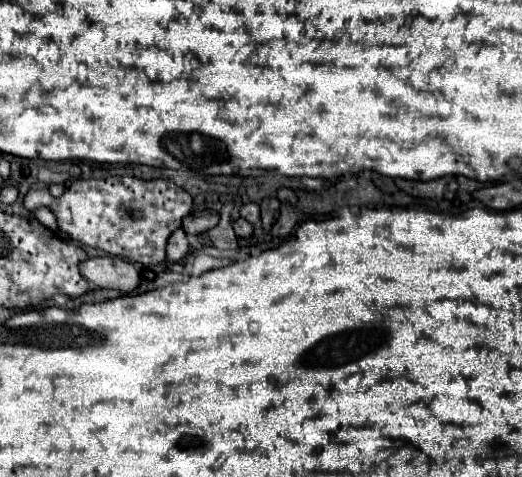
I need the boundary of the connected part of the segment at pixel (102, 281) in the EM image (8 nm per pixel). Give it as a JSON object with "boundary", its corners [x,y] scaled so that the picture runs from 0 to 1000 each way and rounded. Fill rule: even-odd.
{"boundary":[[[174,539],[170,547],[155,551],[151,568],[186,602],[220,606],[232,614],[251,614],[266,602],[262,564],[232,539]]]}

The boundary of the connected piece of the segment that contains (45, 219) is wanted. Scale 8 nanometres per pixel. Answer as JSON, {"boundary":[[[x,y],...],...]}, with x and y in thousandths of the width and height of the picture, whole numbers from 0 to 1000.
{"boundary":[[[75,434],[75,438],[67,442],[67,455],[71,455],[71,463],[75,463],[79,472],[86,472],[90,480],[109,484],[109,455],[98,447],[94,434]]]}

